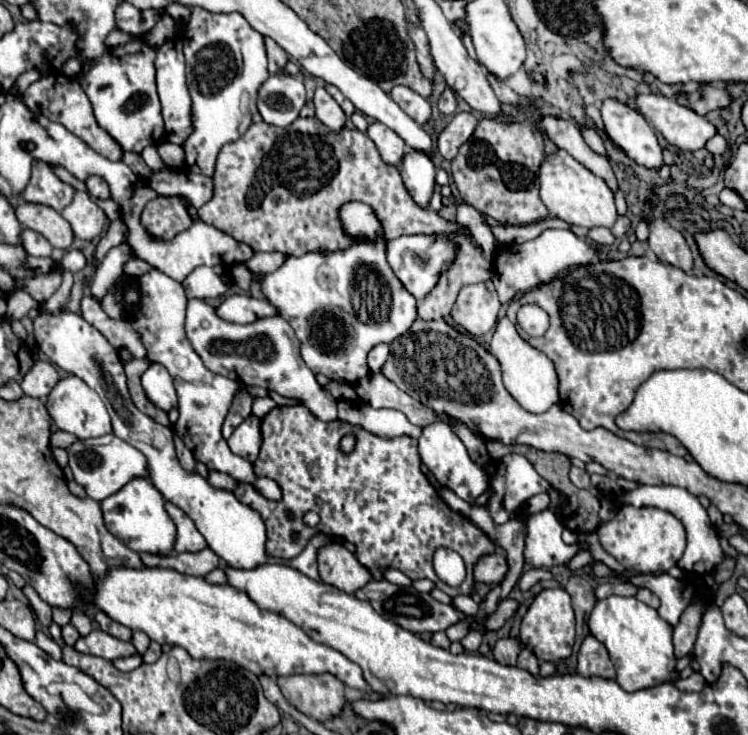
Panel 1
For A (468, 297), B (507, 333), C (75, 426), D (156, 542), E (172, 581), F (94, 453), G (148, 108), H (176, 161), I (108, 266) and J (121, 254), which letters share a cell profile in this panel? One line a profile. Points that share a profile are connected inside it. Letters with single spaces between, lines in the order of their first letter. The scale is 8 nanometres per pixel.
A
B
C
D
E
F
G
H
I J

